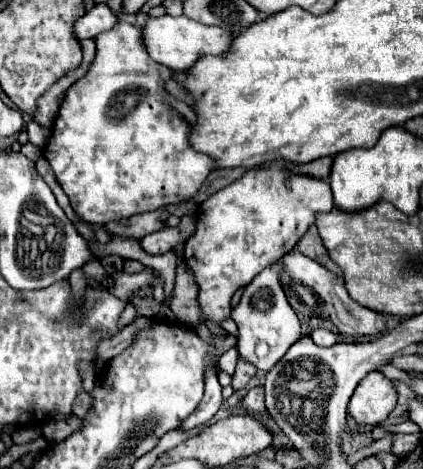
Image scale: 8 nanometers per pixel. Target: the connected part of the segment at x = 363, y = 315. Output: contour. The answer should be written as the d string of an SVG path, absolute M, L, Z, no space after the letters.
M297 249L283 255L281 263L283 263L283 269L279 271L279 281L283 285L283 291L287 295L289 305L295 309L295 313L309 315L309 317L317 315L317 317L323 317L323 319L331 319L333 325L339 329L339 333L349 335L349 337L381 335L385 331L387 319L381 313L365 309L363 305L355 303L349 297L345 285L331 271L327 271L323 265L305 257Z

